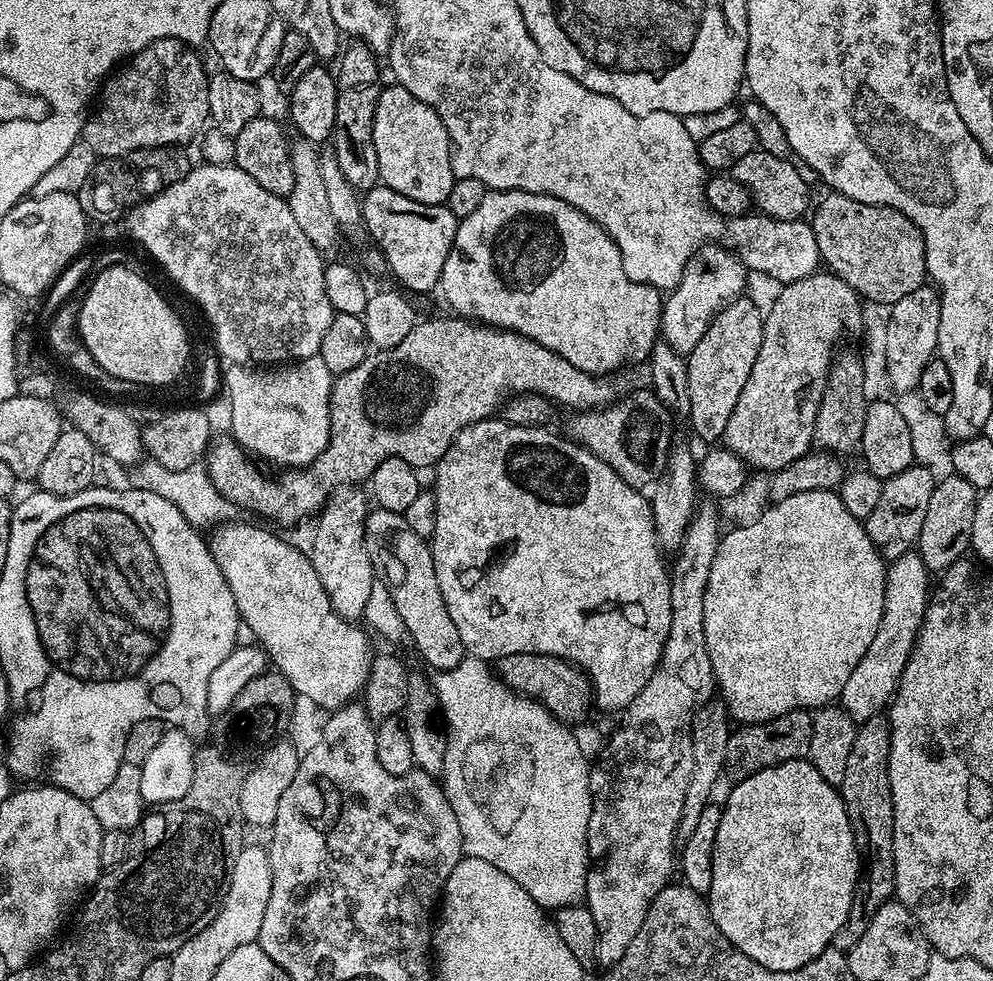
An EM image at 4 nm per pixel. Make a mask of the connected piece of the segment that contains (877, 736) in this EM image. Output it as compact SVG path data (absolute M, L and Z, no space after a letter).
M883 715L872 716L856 729L854 747L846 762L846 778L838 785L840 797L844 800L846 814L854 834L856 849L861 858L860 877L850 902L850 914L838 930L834 944L841 952L848 953L862 938L866 926L878 906L893 899L896 890L896 871L894 870L894 810L892 809L892 787L888 777L888 755L890 754L891 727Z

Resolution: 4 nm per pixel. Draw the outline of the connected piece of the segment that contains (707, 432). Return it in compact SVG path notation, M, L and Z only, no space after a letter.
M749 298L732 300L723 308L702 334L702 342L694 346L688 357L688 411L686 419L704 440L716 442L723 437L726 422L734 414L734 406L742 395L742 386L754 370L754 358L762 350L765 313Z

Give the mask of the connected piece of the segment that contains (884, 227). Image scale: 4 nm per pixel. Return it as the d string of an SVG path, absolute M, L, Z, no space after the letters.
M832 192L811 213L810 223L827 271L840 276L865 301L891 306L898 298L925 287L924 243L910 218L883 204L854 202Z

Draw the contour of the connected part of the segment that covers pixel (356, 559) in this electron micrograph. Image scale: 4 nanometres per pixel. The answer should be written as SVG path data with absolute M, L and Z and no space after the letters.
M345 486L336 489L328 497L328 503L314 524L316 533L311 553L312 565L314 570L318 570L318 578L322 578L330 606L334 606L339 616L353 622L359 621L364 615L374 579L372 564L363 544L363 528L370 511L370 500L360 491L359 487Z

